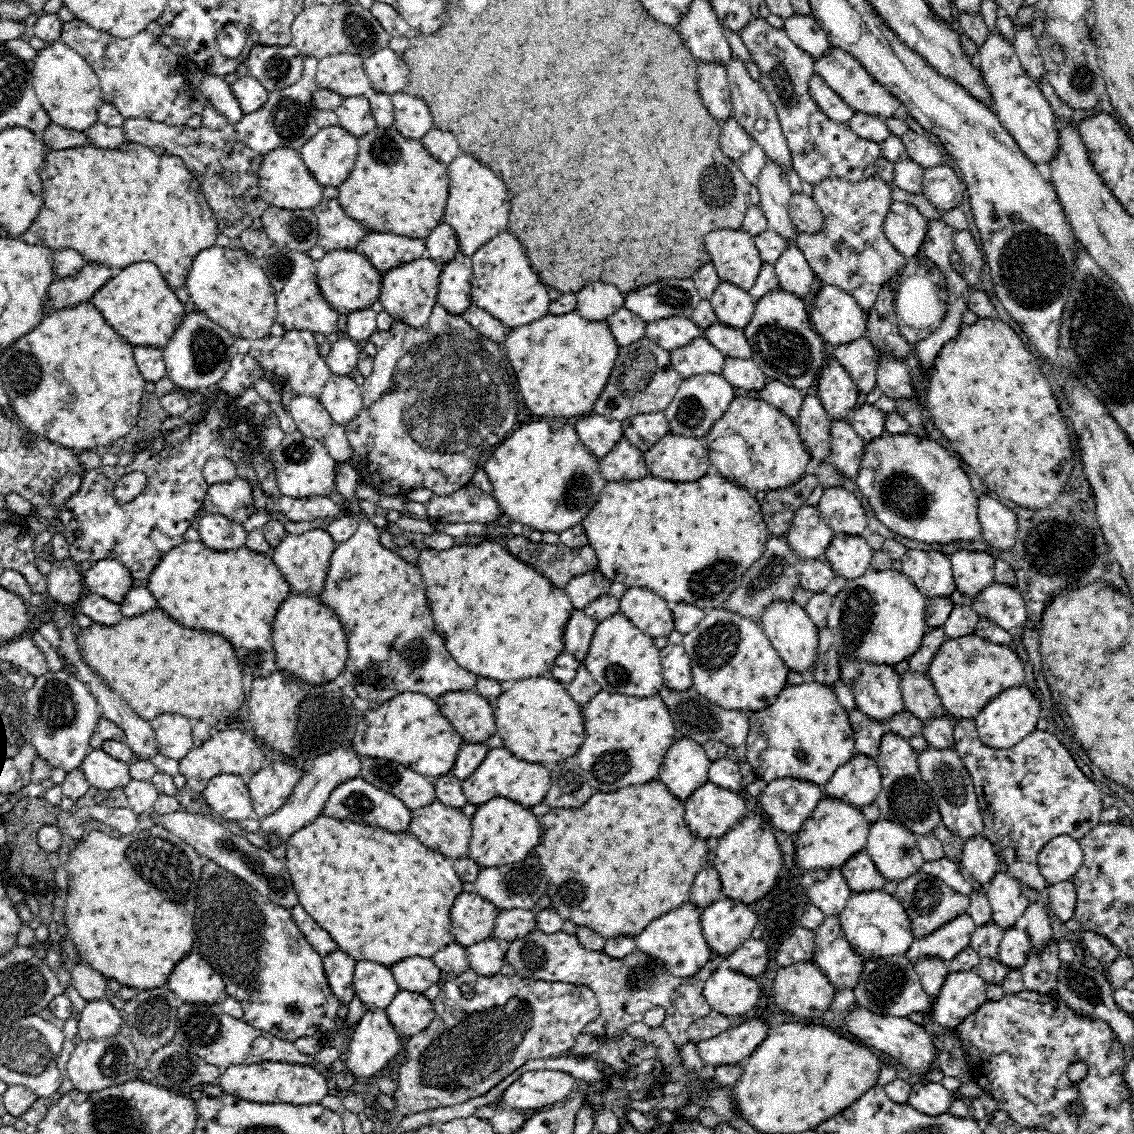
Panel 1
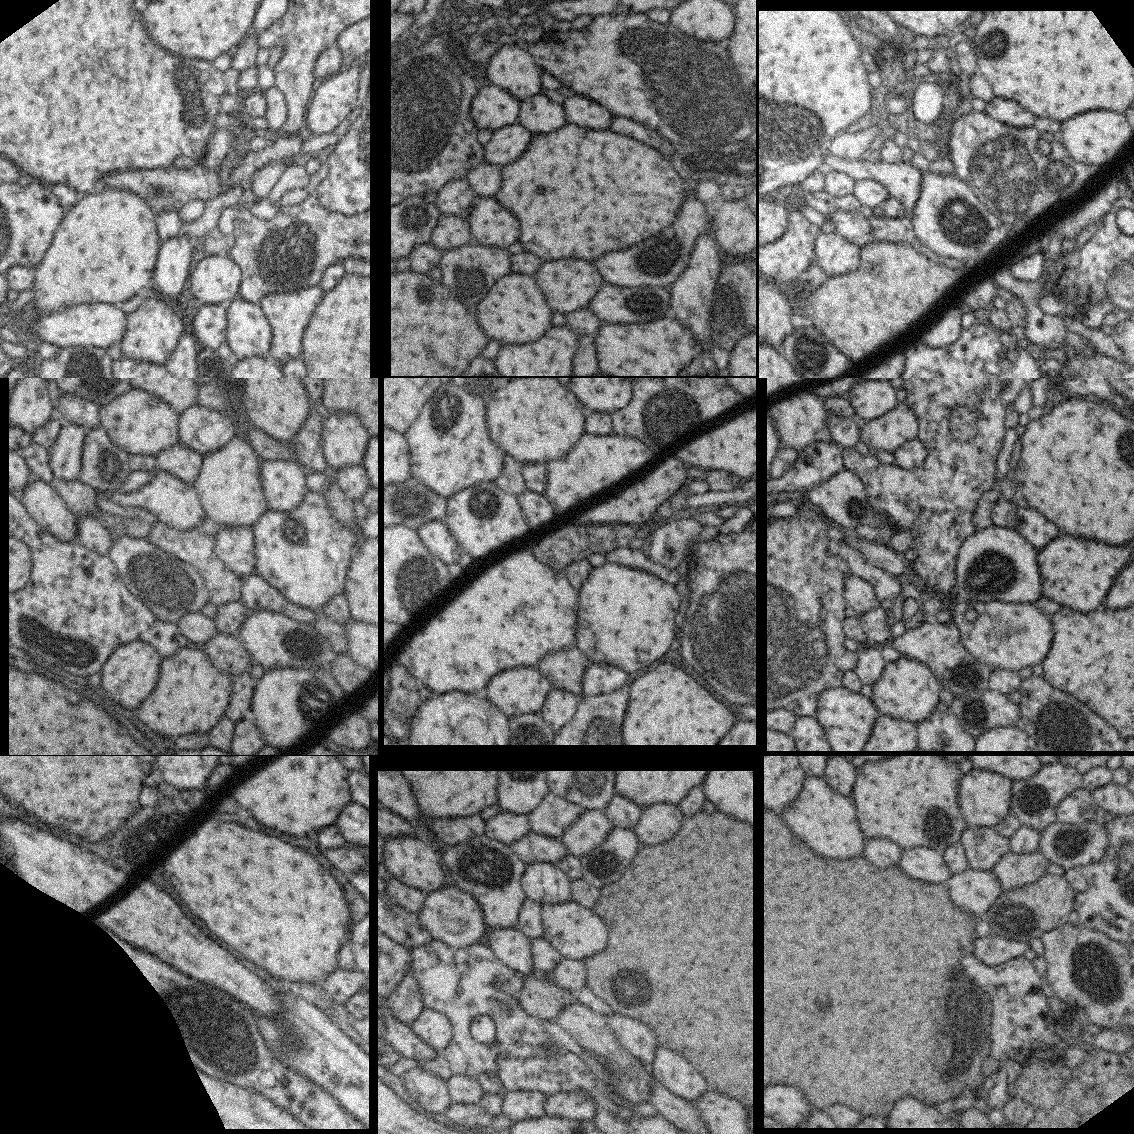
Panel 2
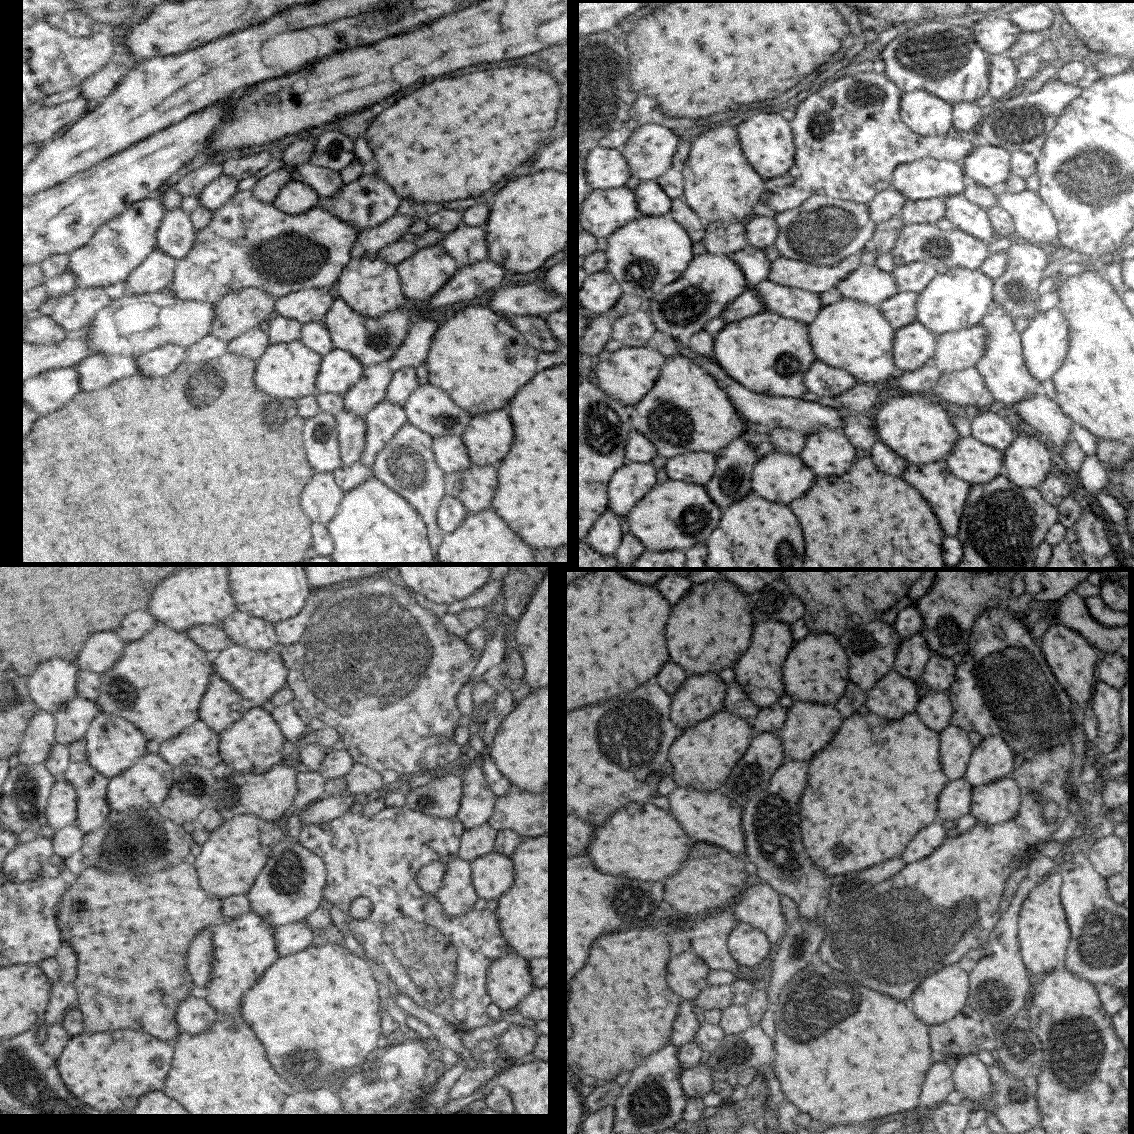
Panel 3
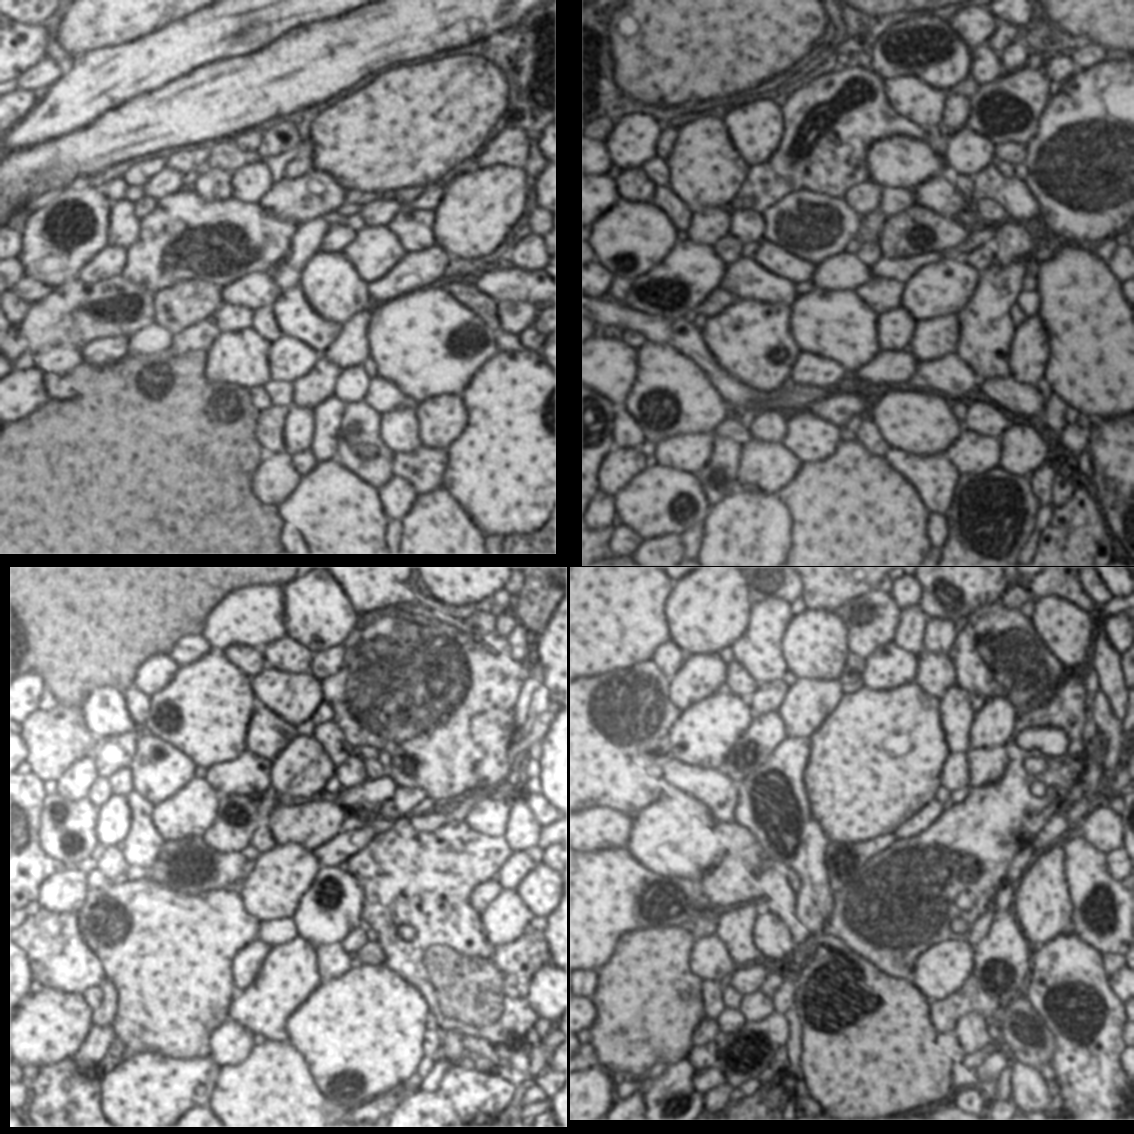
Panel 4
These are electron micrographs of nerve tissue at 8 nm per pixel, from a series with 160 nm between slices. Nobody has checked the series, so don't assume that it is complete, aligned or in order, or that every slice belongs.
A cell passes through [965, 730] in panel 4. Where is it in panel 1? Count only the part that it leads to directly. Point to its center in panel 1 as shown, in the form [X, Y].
[417, 974]

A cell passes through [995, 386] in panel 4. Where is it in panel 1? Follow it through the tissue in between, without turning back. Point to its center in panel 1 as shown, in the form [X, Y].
[738, 1044]

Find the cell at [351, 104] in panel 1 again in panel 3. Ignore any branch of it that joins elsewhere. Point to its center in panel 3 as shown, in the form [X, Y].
[73, 722]

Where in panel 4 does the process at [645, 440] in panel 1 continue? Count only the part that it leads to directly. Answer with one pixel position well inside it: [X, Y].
[400, 429]

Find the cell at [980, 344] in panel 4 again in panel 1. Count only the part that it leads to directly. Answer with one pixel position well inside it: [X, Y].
[801, 988]

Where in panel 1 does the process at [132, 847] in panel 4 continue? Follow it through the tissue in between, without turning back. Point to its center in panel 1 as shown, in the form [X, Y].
[287, 121]

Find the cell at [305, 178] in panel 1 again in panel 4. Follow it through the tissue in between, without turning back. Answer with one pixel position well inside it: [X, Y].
[191, 814]

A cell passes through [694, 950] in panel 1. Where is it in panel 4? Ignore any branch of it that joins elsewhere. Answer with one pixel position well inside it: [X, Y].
[935, 478]

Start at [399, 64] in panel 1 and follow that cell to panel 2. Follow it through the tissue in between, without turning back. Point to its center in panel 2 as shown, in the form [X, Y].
[972, 888]

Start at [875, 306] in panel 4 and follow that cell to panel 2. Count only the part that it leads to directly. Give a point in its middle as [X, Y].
[183, 462]

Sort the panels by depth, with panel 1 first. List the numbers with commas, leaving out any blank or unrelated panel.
1, 2, 3, 4

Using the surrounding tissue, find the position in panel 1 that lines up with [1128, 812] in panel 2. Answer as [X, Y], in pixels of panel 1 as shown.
[207, 75]

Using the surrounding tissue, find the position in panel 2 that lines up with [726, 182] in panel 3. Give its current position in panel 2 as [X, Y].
[190, 693]

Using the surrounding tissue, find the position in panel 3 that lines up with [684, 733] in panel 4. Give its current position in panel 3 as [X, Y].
[685, 760]

